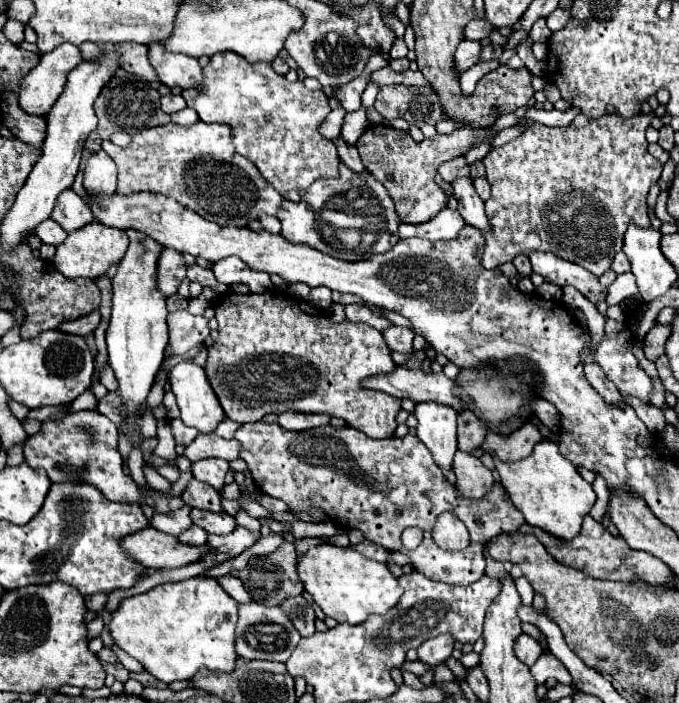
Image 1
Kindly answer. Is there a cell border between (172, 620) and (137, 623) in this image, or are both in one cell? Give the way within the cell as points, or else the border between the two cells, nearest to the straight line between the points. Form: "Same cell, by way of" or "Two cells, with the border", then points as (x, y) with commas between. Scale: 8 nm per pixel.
Same cell, by way of (153, 624)

